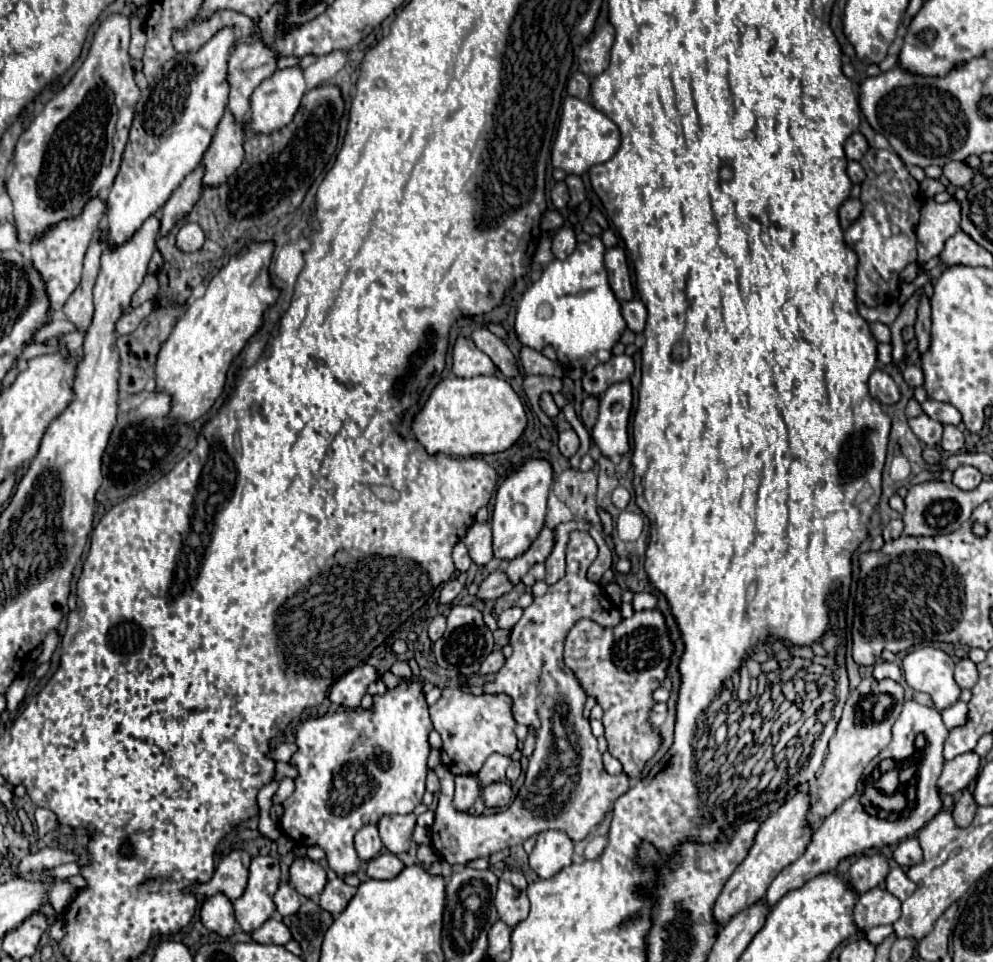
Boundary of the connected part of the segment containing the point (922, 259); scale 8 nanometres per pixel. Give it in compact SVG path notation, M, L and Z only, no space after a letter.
M928 199L922 207L922 217L918 225L918 273L924 273L926 261L940 255L946 239L950 239L960 229L960 205L950 199L944 205Z

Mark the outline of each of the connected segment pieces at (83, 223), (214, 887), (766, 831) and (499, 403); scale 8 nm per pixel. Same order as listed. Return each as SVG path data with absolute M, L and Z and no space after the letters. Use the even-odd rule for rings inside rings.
M100 197L90 199L84 205L84 211L76 219L62 219L60 223L48 227L48 231L44 231L42 235L38 235L32 241L32 263L40 271L44 283L46 283L52 311L58 311L66 303L66 299L72 295L72 291L80 285L82 261L86 255L86 249L88 249L92 237L96 235L96 231L102 227L106 211L108 211L108 203L104 199L100 199Z
M246 849L230 851L216 867L212 881L200 885L200 891L204 895L214 895L218 891L224 891L230 897L230 901L238 899L248 883L248 865L250 865L250 855Z
M796 791L790 799L786 799L780 805L778 811L770 813L770 817L760 825L748 857L732 873L732 877L728 879L728 883L724 885L724 889L716 901L714 917L720 925L726 925L732 915L746 909L754 901L758 901L764 895L764 891L768 889L768 883L772 883L772 879L788 863L794 863L804 853L804 847L808 847L808 839L812 839L812 831L814 831L814 827L806 819L808 807L814 803L814 799L816 797L810 791Z
M496 375L472 379L444 377L412 421L412 435L430 455L490 455L506 451L522 435L528 419L524 405L514 389Z

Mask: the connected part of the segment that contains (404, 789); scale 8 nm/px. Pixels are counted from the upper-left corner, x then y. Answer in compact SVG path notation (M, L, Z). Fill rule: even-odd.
M408 679L384 695L374 695L372 709L346 709L334 715L322 715L306 719L296 729L296 753L290 765L296 767L298 775L294 779L294 793L282 803L284 813L280 819L280 829L298 845L320 845L326 851L330 869L336 873L350 875L360 867L360 859L354 851L354 835L366 823L376 823L382 815L390 813L412 813L426 791L428 773L428 735L432 731L432 721L428 715L424 681Z

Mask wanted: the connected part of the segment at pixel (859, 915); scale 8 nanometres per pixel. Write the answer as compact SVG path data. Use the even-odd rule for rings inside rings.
M874 887L858 897L854 907L854 921L860 931L868 931L878 925L890 925L900 917L900 901L886 889Z

